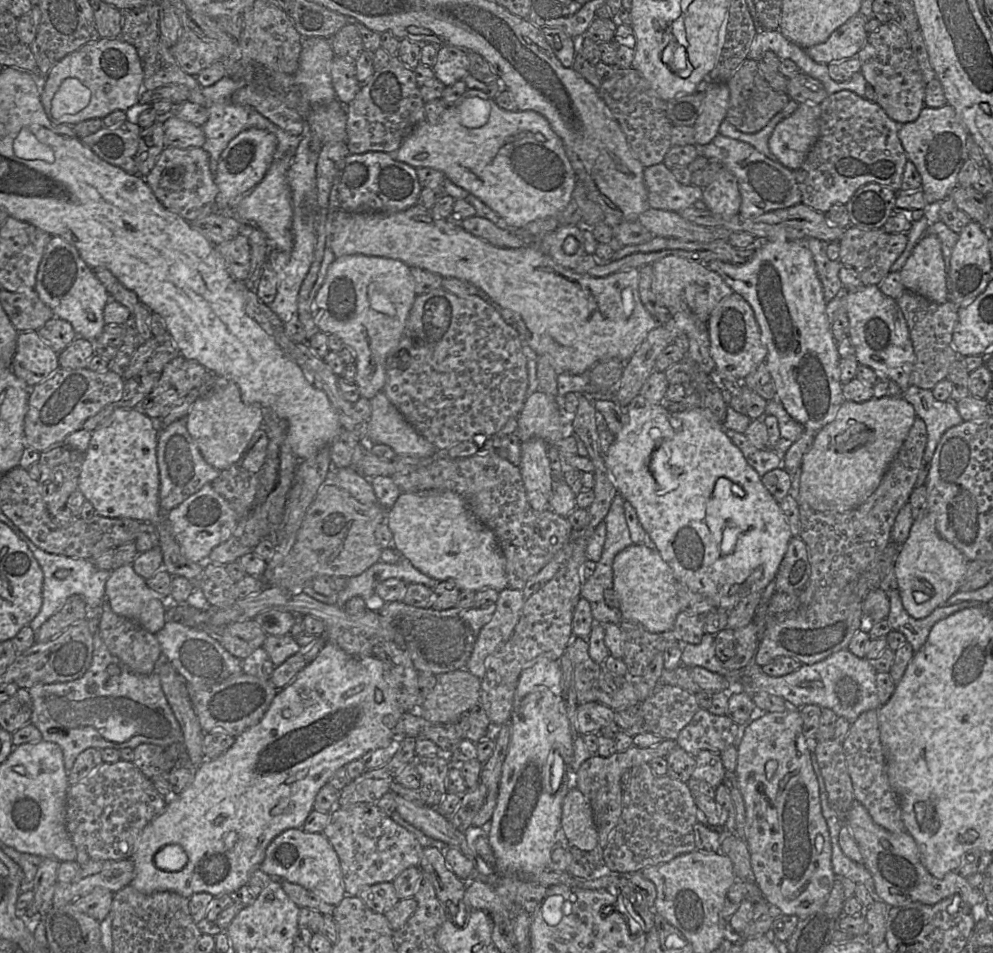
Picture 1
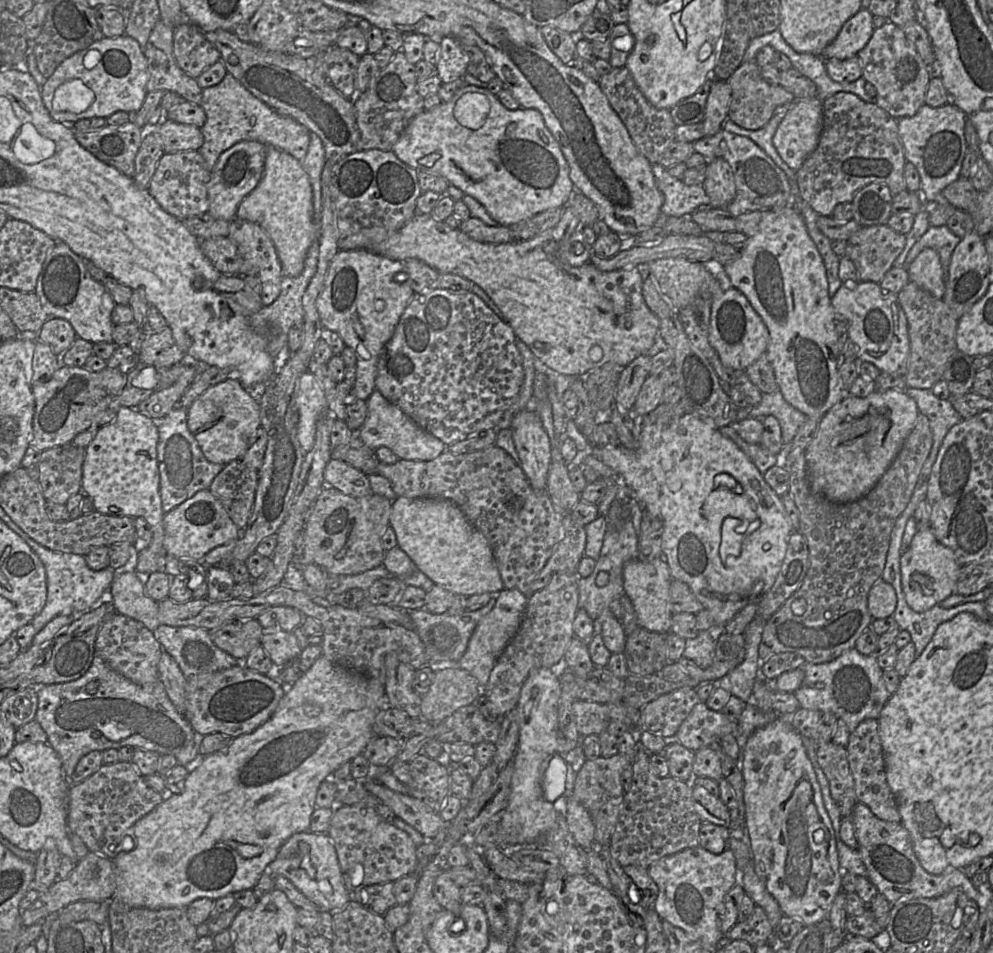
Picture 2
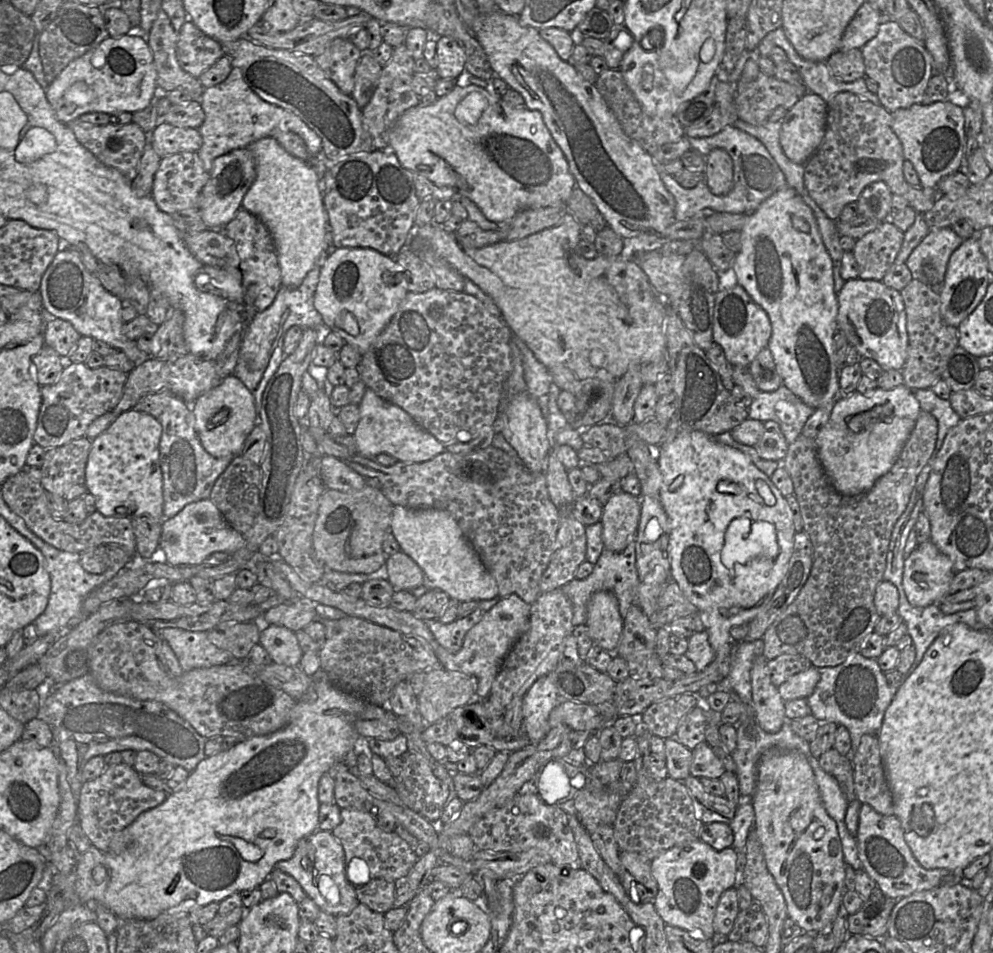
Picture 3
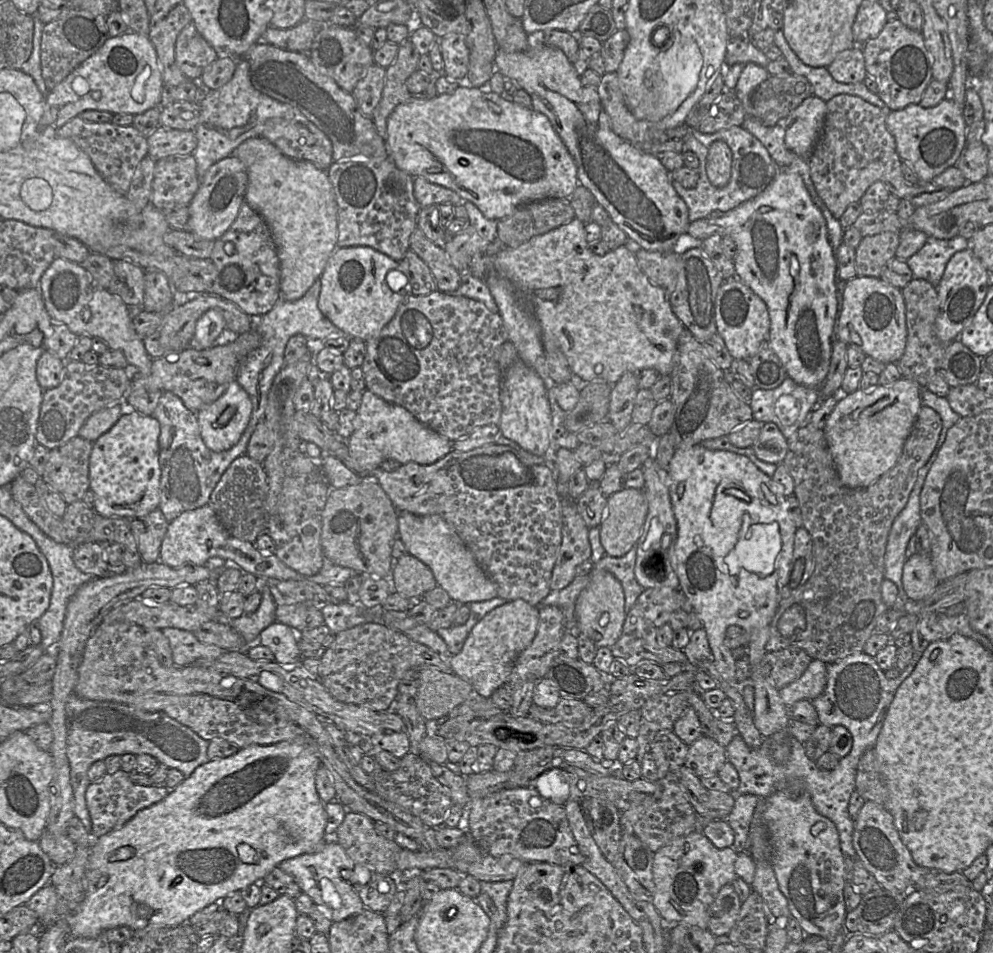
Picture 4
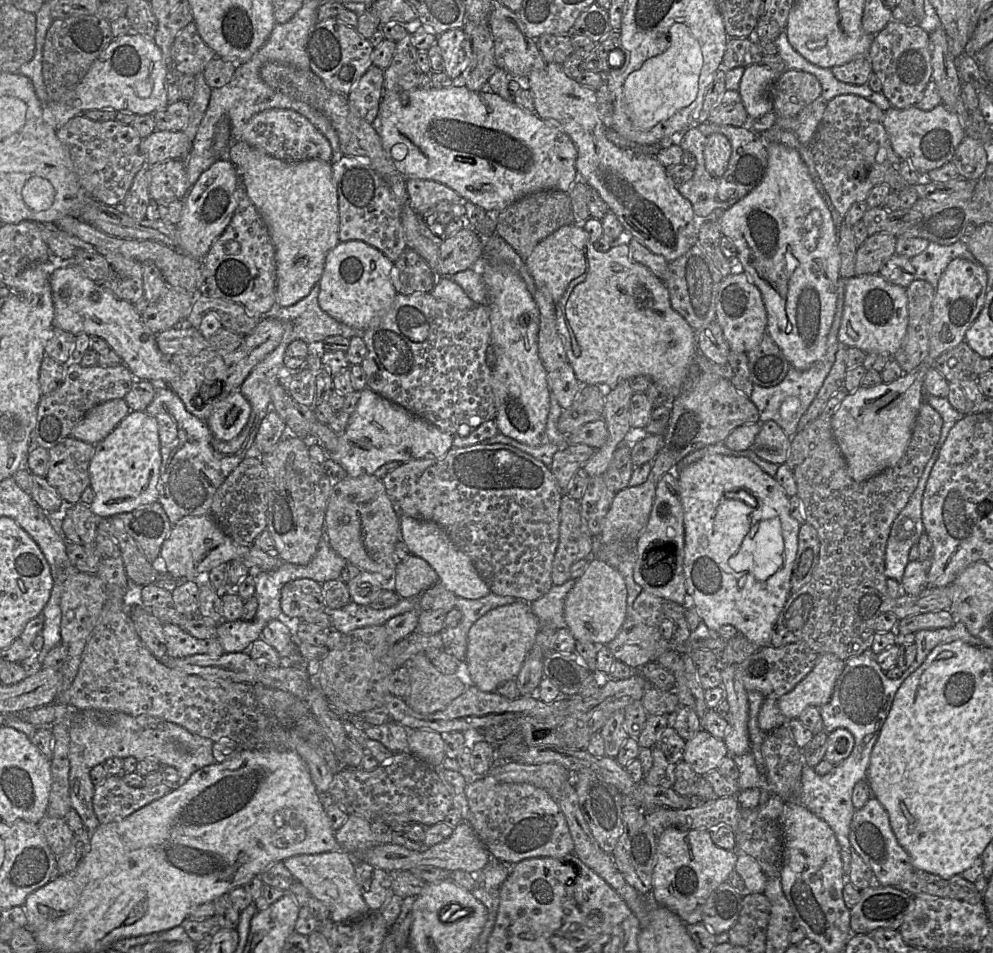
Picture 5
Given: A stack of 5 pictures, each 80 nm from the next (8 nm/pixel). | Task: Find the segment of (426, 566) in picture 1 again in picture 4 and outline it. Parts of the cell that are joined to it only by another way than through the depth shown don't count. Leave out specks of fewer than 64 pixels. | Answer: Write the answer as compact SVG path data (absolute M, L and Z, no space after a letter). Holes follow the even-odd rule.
M398 511L398 537L407 552L432 571L437 585L442 587L457 604L490 600L498 596L494 583L475 560L472 552L455 529L439 515L416 515Z

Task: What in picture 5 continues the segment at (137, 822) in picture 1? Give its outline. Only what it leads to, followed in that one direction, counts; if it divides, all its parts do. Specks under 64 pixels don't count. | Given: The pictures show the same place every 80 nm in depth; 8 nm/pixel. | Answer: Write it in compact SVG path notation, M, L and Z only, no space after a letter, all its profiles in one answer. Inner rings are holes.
M108 775L106 779L95 785L93 794L93 809L100 824L107 824L131 815L143 806L163 797L169 793L174 786L167 783L160 783L155 786L131 787L127 785L121 775Z

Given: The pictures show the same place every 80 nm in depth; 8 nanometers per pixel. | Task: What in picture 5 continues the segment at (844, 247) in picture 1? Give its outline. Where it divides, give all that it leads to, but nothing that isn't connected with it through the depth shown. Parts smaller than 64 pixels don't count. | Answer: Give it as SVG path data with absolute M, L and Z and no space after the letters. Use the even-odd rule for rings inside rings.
M890 233L869 236L857 248L855 274L878 274L884 262L896 251L897 237Z

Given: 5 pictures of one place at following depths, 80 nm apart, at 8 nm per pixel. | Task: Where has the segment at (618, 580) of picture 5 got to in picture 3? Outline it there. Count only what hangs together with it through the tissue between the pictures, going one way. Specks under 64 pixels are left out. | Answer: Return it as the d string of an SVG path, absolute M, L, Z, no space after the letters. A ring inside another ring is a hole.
M599 591L592 595L587 605L586 625L594 644L614 653L620 641L623 623L618 600L612 592Z

